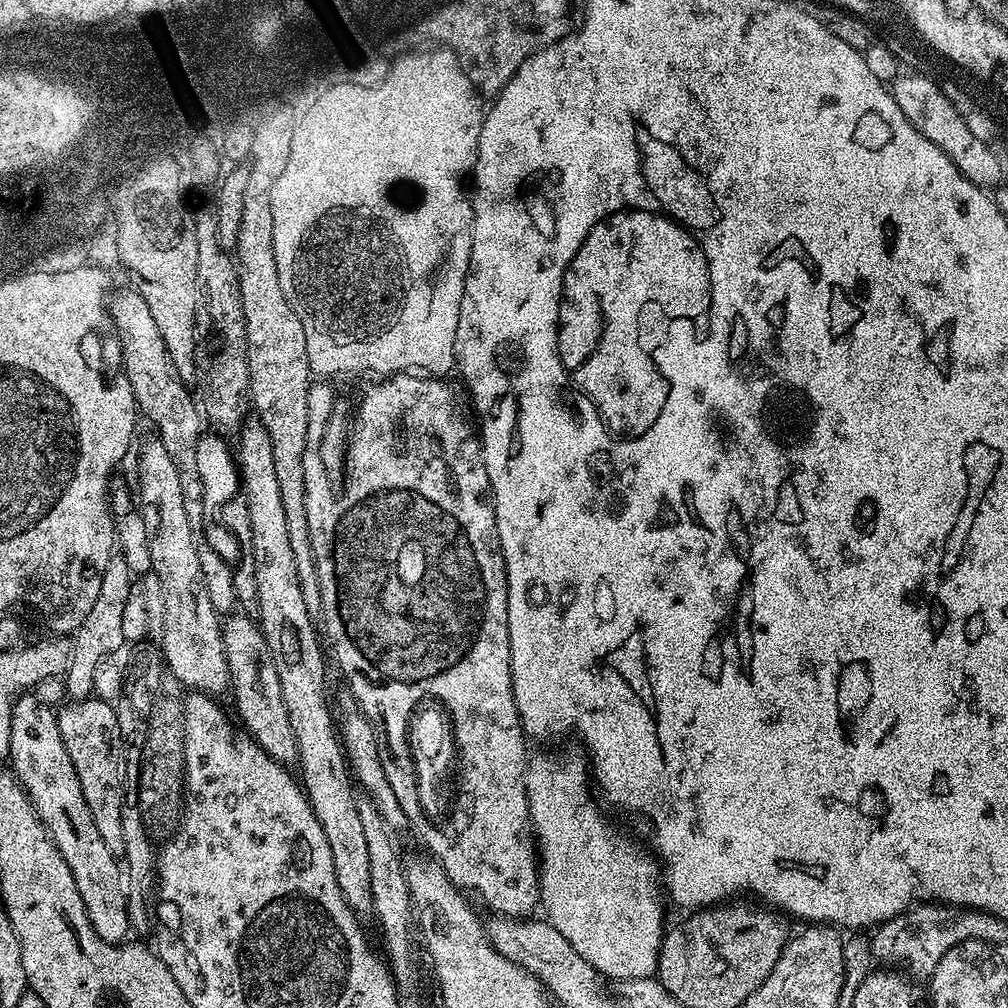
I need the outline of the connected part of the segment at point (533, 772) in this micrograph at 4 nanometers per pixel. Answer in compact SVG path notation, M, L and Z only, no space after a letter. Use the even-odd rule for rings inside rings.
M548 756L529 759L528 773L524 775L526 784L548 784L544 792L536 788L528 799L528 809L532 815L530 827L538 849L542 908L548 911L547 921L599 973L608 978L614 976L617 981L646 979L657 971L660 946L666 933L665 901L662 899L658 868L647 851L644 853L624 840L616 841L611 826L600 817L600 808L588 793L590 768L585 757L580 756L564 756L561 760L551 760Z

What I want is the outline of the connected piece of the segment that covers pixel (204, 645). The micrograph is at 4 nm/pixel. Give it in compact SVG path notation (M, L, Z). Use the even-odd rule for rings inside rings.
M158 438L146 441L140 448L138 511L148 535L151 571L161 579L165 598L165 629L158 640L163 663L171 679L177 680L185 689L203 692L213 698L223 697L223 692L225 695L229 691L230 681L220 633L222 622L206 592L202 566L199 565L198 540L192 537L194 529L186 518L178 470Z

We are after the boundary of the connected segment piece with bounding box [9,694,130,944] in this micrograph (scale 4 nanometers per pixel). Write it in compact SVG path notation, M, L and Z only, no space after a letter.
M20 694L15 699L10 718L9 757L11 771L30 798L58 854L66 858L70 874L74 874L74 883L78 886L78 894L82 894L82 906L86 906L94 934L107 944L120 944L130 932L128 889L121 861L106 850L106 842L102 842L94 827L90 806L86 806L86 798L82 798L78 774L74 774L74 762L70 762L66 746L62 746L62 734L58 734L56 712L36 694Z

